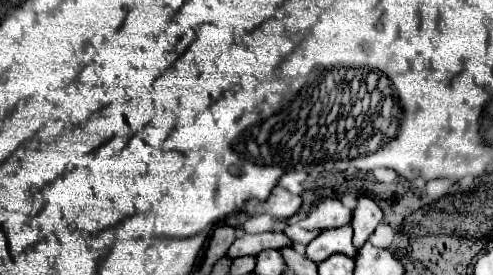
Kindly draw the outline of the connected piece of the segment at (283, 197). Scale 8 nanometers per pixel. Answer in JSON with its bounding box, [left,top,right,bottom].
[245,185,303,219]

